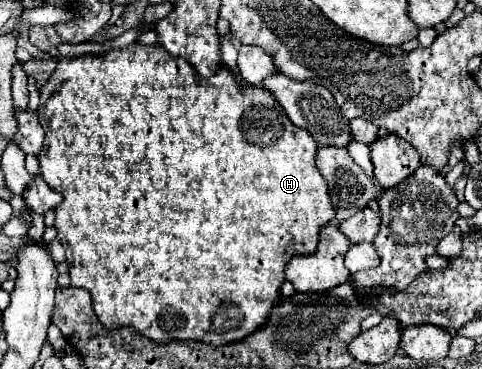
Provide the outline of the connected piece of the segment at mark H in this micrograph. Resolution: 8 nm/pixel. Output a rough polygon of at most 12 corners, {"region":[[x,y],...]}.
{"region":[[157,42],[39,172],[107,328],[237,342],[335,218],[313,136]]}

